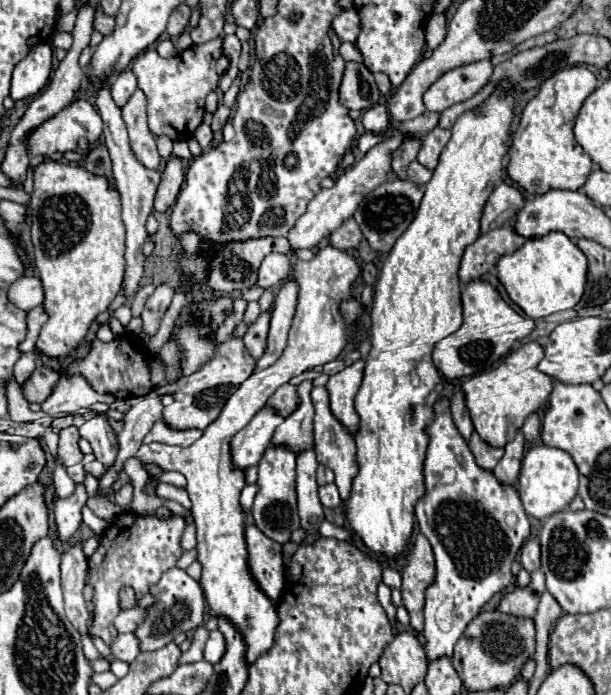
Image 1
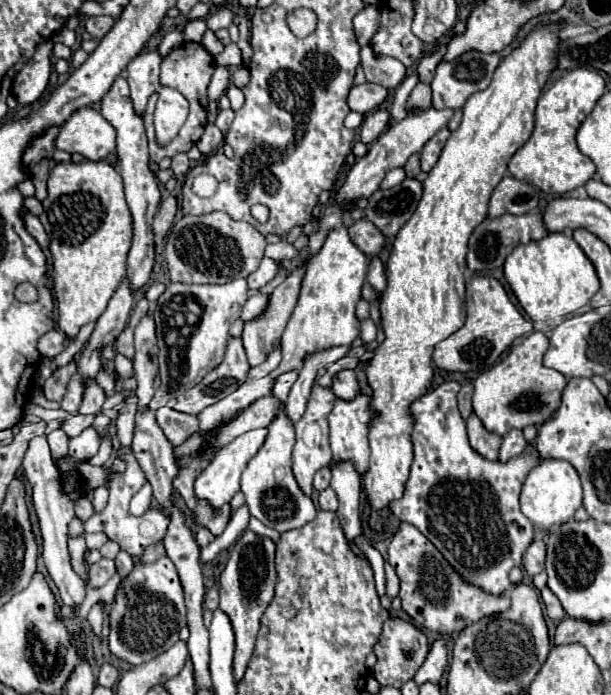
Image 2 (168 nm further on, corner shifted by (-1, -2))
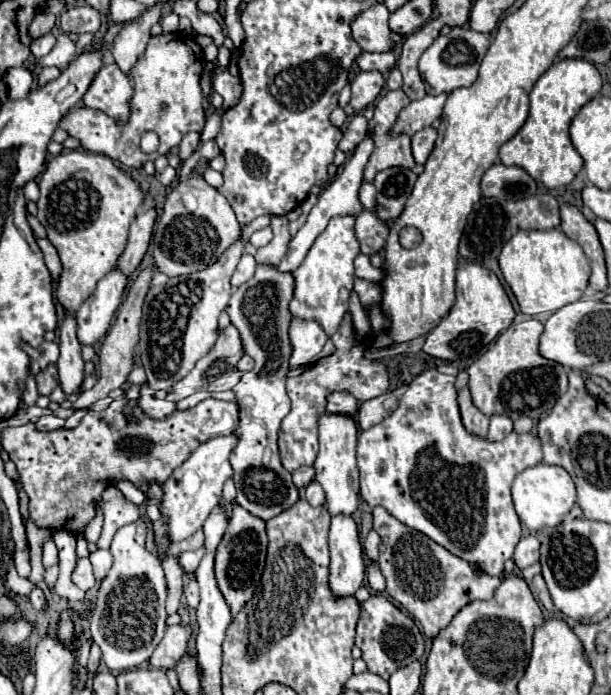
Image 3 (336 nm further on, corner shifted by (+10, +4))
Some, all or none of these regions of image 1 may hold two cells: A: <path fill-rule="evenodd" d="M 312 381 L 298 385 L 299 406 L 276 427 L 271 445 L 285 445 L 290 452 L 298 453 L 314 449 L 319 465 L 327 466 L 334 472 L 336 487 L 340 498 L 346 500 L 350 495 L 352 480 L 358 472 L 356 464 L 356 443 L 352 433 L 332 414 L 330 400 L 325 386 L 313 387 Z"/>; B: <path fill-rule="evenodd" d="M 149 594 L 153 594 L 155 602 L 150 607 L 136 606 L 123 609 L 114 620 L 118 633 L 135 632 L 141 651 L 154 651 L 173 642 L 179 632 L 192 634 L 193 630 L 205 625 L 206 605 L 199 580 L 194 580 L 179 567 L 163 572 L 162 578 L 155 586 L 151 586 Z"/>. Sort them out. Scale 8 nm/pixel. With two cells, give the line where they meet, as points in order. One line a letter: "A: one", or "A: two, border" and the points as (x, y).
A: two, border (312, 386), (309, 397), (314, 409), (312, 421), (314, 448)
B: two, border (147, 607), (145, 619), (135, 631)

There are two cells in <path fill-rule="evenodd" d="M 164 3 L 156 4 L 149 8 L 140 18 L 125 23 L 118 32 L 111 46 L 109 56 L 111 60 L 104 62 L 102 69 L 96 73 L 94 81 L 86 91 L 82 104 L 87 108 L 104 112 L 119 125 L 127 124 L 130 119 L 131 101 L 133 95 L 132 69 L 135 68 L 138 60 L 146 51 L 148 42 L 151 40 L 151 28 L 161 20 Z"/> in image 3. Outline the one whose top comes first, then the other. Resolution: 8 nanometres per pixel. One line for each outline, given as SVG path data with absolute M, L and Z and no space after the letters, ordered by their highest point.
M164 3L149 8L140 18L125 23L111 46L109 56L121 72L132 80L132 69L146 51L151 40L151 28L161 20Z
M115 61L104 62L94 81L86 91L82 104L87 108L104 112L119 125L130 119L133 83L116 65Z

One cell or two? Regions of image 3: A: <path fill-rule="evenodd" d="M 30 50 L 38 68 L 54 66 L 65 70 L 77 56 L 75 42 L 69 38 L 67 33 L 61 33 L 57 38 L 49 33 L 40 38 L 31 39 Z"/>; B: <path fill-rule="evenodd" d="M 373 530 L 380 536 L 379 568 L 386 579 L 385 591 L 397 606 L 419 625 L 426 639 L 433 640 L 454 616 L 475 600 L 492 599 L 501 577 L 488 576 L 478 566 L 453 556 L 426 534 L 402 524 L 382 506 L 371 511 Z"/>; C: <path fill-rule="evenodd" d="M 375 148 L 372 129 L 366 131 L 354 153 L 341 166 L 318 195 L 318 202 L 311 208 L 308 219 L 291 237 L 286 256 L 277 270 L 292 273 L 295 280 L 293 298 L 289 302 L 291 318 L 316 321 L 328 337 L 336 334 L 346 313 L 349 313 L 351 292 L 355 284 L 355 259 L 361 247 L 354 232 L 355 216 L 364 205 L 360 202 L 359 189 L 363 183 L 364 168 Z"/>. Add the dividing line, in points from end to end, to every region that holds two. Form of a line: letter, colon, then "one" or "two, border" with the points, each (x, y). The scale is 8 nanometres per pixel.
A: two, border (57, 38), (48, 53), (35, 59)
B: one
C: two, border (354, 216), (335, 215), (311, 243), (307, 254), (301, 262), (290, 272)

